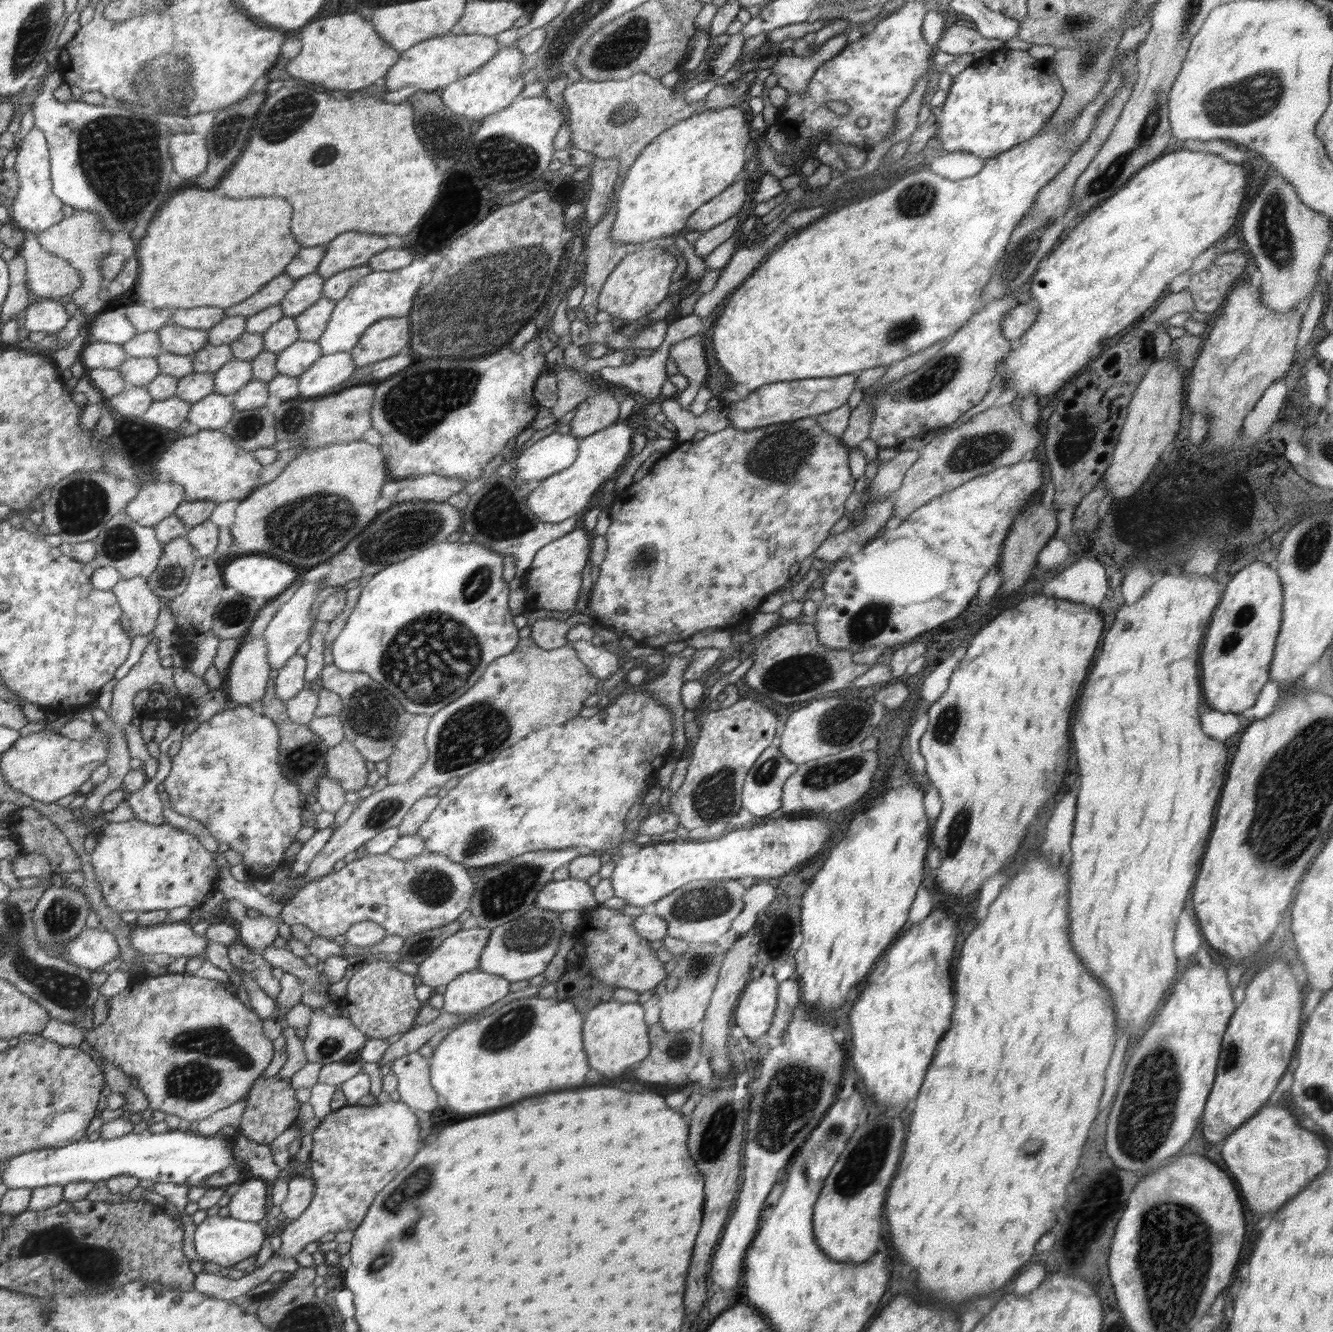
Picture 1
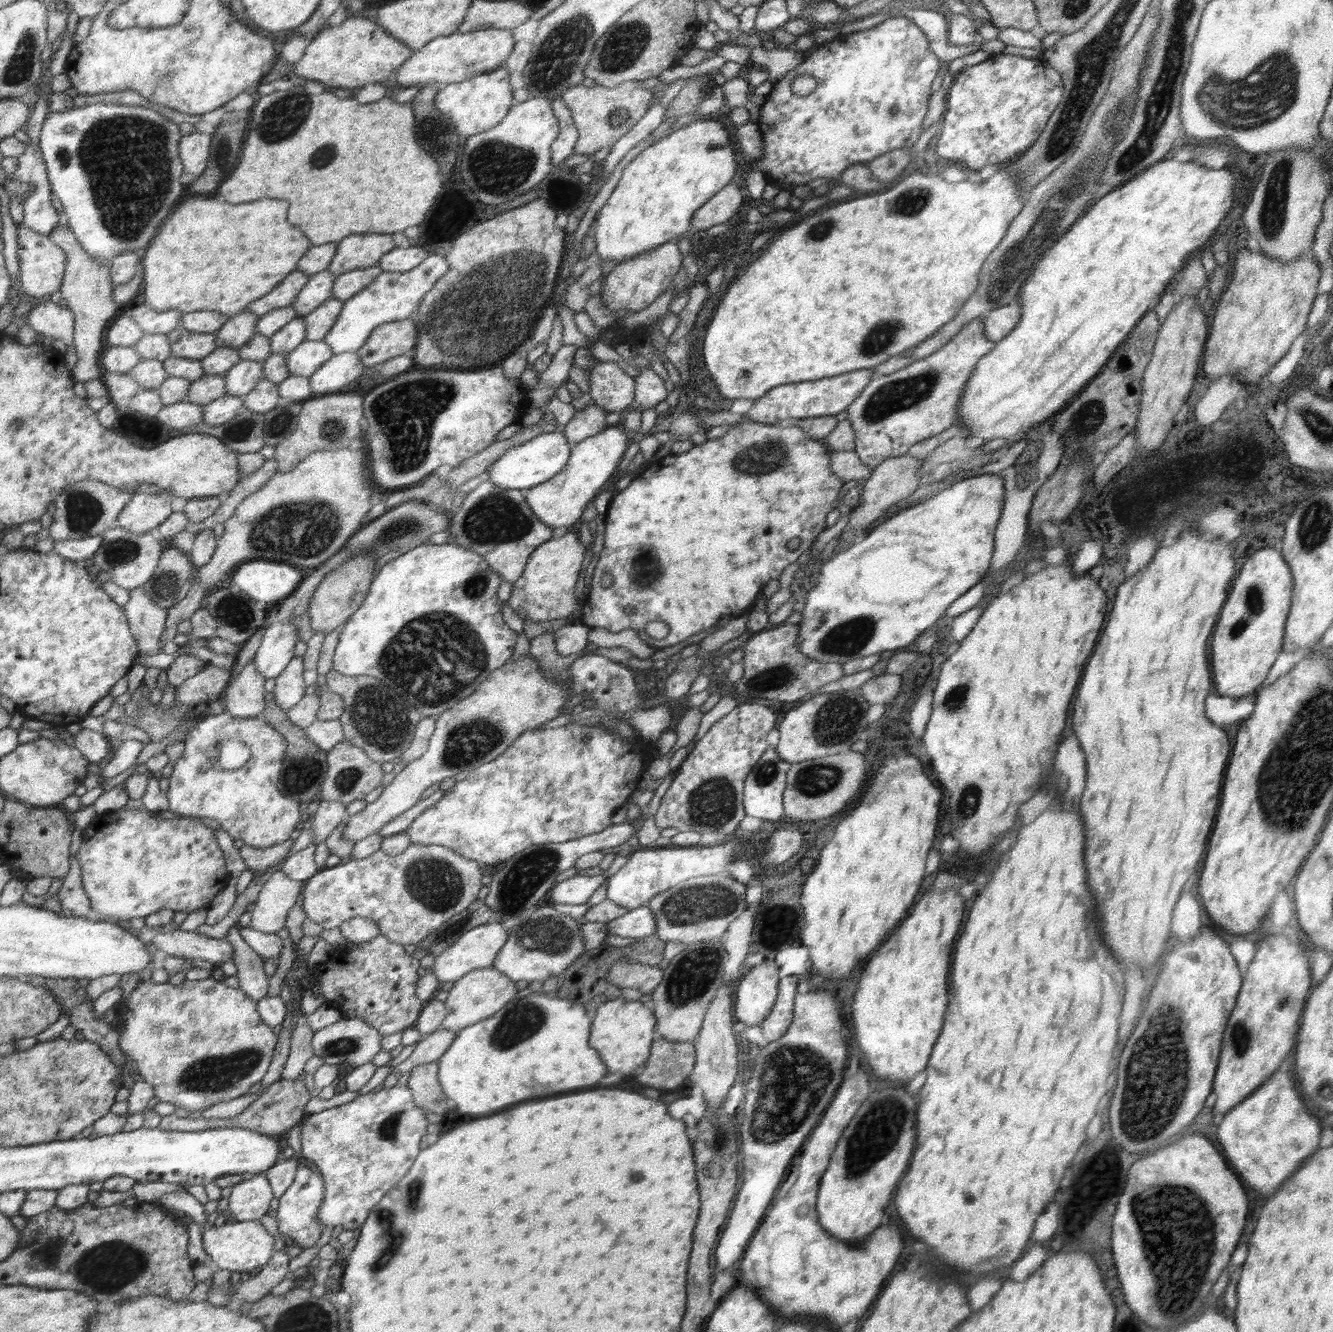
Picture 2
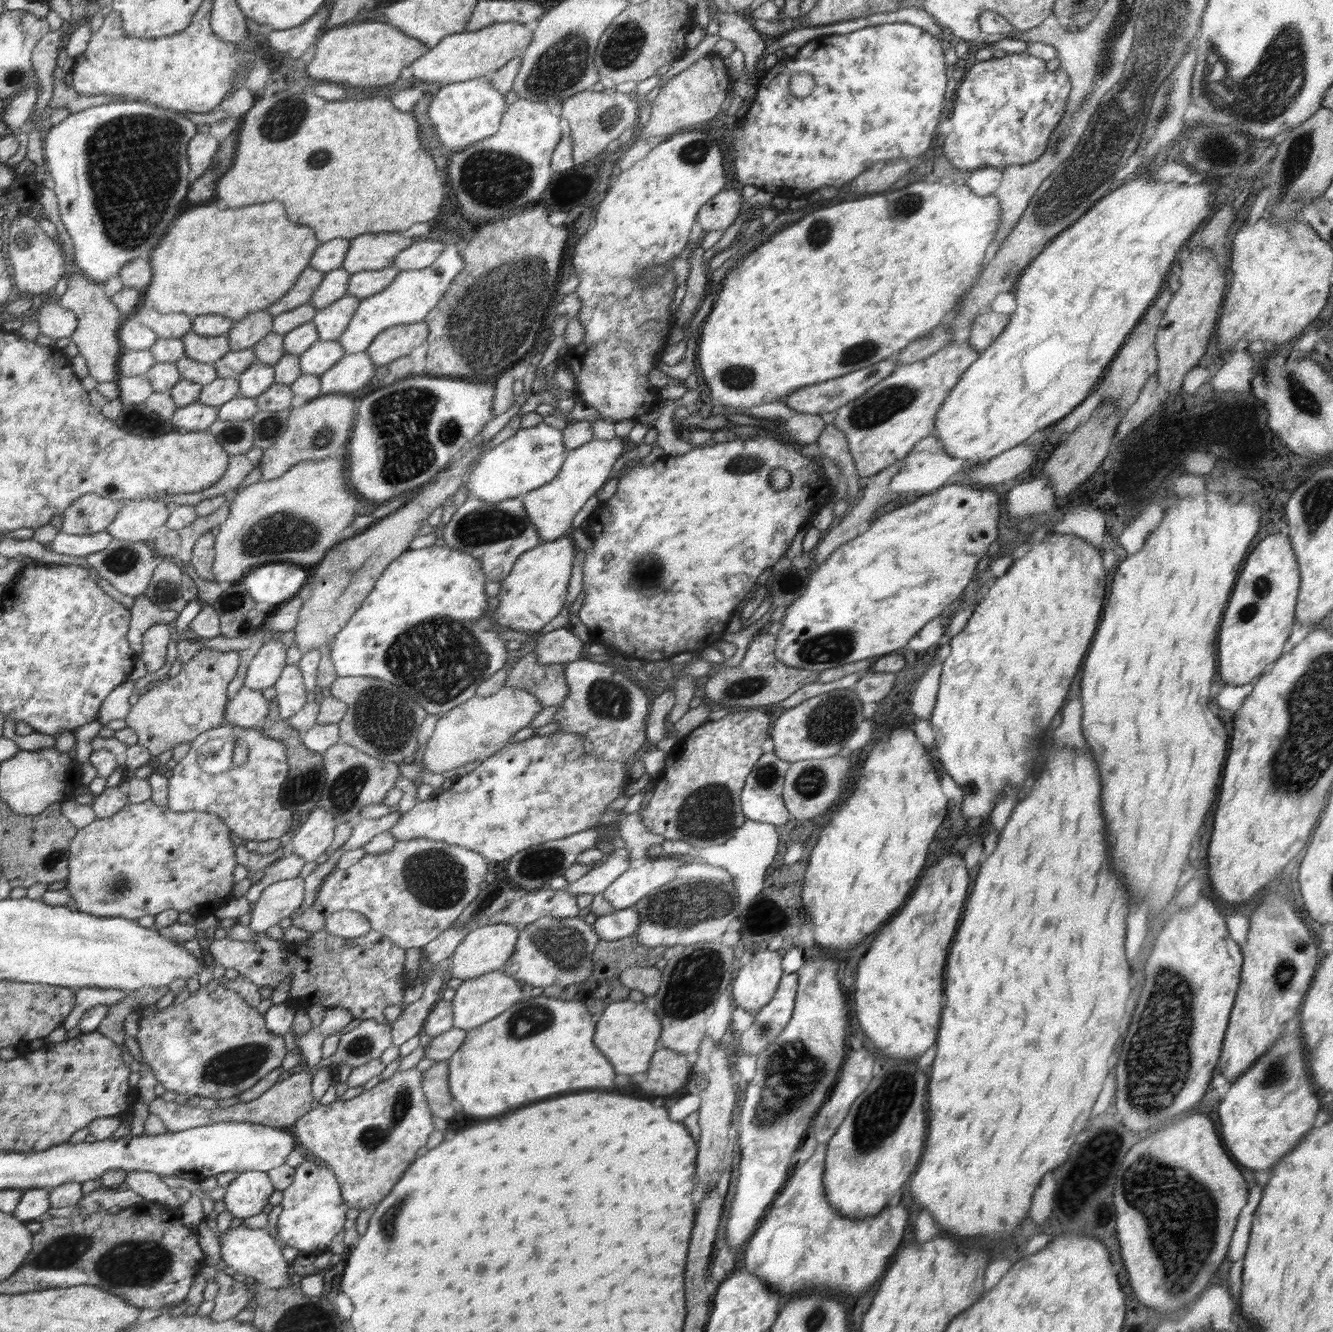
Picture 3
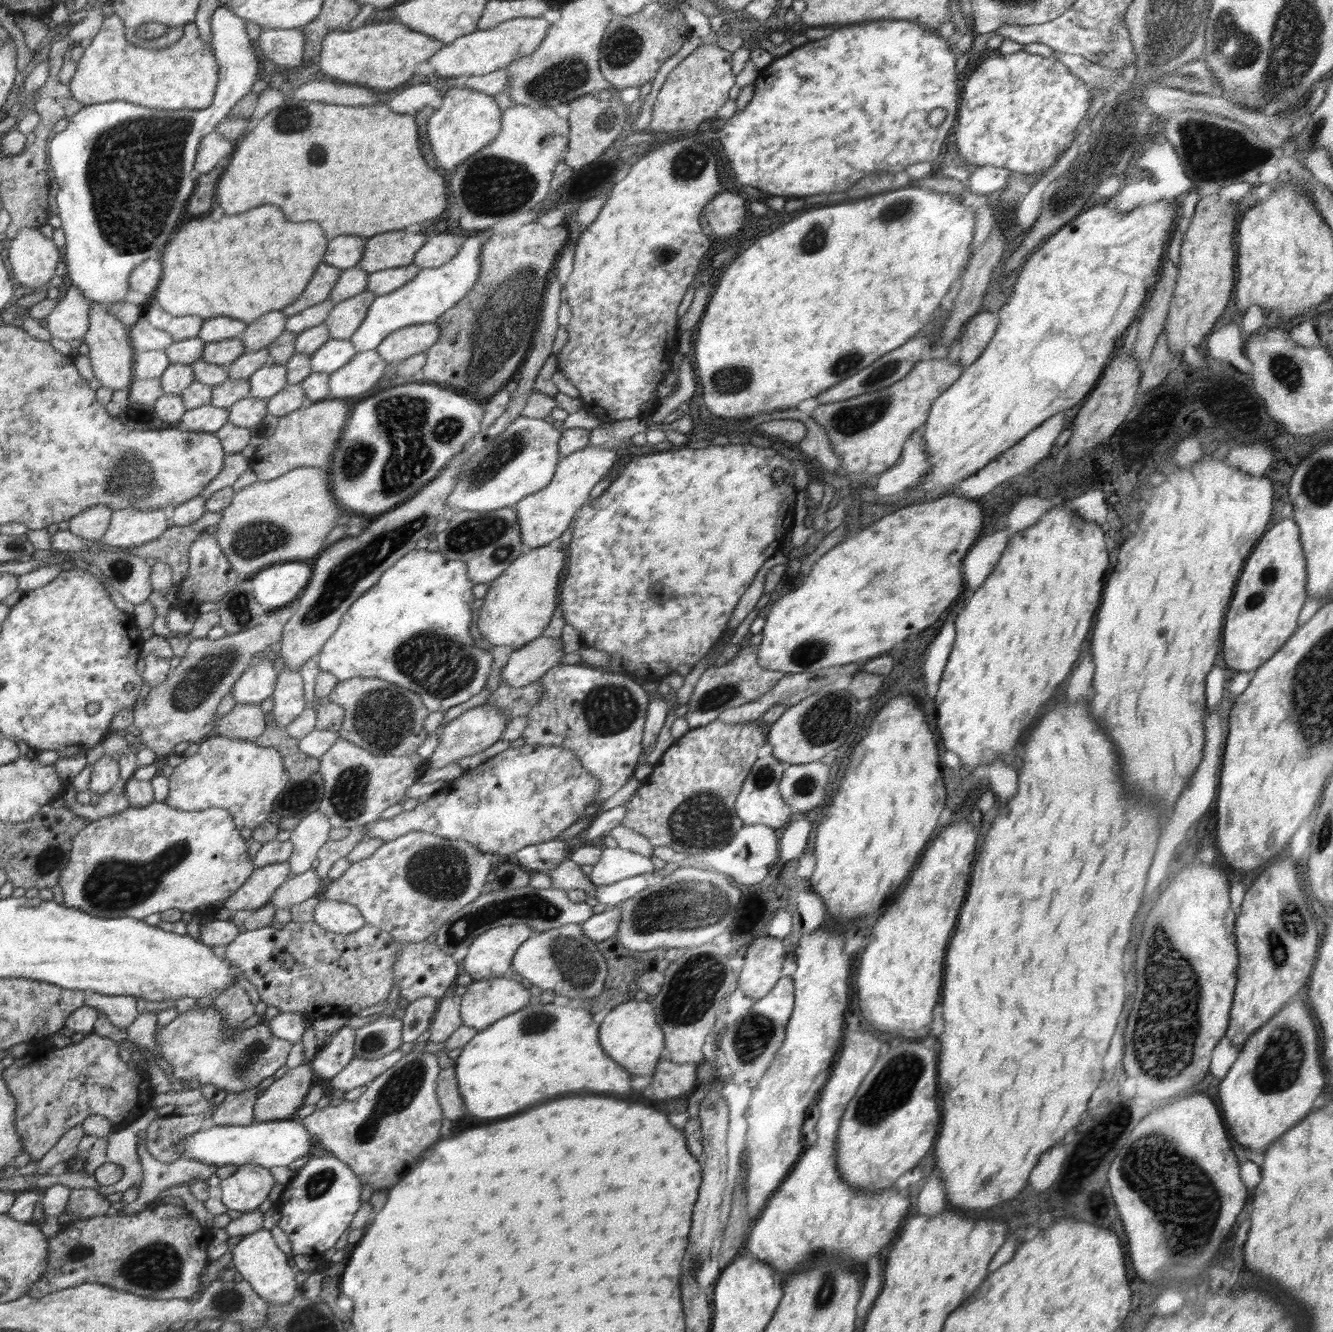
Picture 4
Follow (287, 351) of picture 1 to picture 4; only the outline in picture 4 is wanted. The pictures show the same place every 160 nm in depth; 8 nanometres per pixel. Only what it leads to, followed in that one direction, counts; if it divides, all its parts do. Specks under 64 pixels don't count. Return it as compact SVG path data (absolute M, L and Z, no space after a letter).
M330 339L321 347L310 355L312 373L326 373L329 375L348 364L357 354L349 339Z

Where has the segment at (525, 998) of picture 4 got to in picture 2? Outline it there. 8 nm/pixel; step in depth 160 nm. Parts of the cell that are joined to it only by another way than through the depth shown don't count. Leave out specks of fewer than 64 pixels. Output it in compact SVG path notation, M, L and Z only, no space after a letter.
M493 967L476 969L466 973L448 991L448 998L444 1001L446 1016L441 1022L442 1026L439 1030L462 1030L475 1025L476 1022L483 1021L503 1009L514 996L517 996L516 992L518 989L516 989L515 982Z

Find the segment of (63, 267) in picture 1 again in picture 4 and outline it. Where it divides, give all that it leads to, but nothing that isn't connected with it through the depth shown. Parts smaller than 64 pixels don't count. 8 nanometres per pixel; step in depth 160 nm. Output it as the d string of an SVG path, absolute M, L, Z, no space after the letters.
M32 227L23 228L18 234L10 240L9 249L4 250L11 262L12 274L17 284L24 288L42 288L42 284L50 282L50 278L56 272L56 264L60 258L60 252L56 248L56 244L50 240L50 236L42 236L38 229Z

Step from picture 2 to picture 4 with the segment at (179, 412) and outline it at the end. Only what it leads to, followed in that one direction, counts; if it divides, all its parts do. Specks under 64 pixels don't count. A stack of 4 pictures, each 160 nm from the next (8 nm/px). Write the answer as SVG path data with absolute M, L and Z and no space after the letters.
M207 404L186 411L179 420L178 426L183 431L215 433L227 424L229 416L230 412L227 408Z

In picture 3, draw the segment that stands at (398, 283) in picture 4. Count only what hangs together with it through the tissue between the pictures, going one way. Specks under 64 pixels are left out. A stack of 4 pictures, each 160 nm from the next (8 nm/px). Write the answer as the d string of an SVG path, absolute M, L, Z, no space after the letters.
M392 264L380 270L365 270L351 276L348 295L356 298L371 297L387 288L398 277L399 267Z

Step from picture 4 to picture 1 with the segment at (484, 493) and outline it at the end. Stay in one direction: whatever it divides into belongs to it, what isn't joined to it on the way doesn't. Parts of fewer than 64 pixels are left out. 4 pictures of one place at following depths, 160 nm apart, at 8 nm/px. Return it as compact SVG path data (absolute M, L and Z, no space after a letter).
M551 433L517 455L513 475L518 485L532 480L541 480L559 473L574 464L579 456L575 435Z

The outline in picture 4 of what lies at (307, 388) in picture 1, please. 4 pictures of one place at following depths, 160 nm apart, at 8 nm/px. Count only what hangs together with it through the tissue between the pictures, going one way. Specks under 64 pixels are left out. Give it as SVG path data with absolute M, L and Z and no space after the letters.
M376 349L357 353L348 364L329 374L327 398L348 398L370 390L385 374L384 368L386 361Z

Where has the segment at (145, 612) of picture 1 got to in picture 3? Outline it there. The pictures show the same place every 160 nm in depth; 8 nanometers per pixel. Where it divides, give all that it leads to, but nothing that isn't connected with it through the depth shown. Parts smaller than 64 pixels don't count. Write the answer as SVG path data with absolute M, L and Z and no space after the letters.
M166 624L150 626L142 636L142 662L148 673L156 672L166 662L166 646L170 642L170 630Z

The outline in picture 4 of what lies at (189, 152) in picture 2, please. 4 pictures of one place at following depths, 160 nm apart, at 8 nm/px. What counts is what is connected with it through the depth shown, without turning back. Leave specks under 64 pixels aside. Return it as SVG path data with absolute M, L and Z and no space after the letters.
M215 131L208 134L199 146L199 156L196 157L194 169L192 169L192 178L199 178L210 173L220 160L234 153L234 148L230 139L223 138Z

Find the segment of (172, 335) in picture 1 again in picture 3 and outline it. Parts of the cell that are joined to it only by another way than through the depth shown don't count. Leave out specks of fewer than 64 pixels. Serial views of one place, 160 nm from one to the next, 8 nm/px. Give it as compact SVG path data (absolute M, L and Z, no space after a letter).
M194 331L181 338L186 357L201 363L213 363L230 351L227 335L202 336Z

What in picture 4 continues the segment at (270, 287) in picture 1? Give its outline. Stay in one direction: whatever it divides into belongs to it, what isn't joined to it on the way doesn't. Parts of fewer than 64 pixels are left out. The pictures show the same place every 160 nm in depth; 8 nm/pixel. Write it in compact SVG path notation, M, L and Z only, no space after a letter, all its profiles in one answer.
M329 264L320 266L320 270L314 271L312 278L300 296L281 311L289 317L293 314L302 313L304 309L318 305L319 302L328 300L331 290L338 284L340 276L342 276L342 269Z

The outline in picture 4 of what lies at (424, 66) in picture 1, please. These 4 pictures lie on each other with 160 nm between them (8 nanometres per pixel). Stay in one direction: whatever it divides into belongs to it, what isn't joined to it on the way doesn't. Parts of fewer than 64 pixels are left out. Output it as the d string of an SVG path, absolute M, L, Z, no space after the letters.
M551 10L550 16L540 18L513 18L494 28L476 29L474 33L458 37L454 42L444 45L434 56L428 59L428 64L434 67L434 72L442 78L454 77L462 80L473 75L483 76L499 69L505 69L511 62L527 57L535 52L547 36L551 24L560 20L559 11Z

